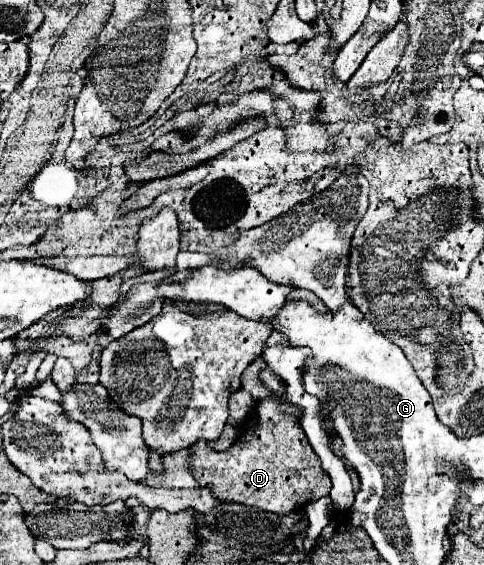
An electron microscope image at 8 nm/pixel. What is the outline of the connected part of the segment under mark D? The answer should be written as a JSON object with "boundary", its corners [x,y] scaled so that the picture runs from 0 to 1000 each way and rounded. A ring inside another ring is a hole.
{"boundary":[[[545,708],[533,712],[537,754],[508,782],[483,782],[479,793],[446,800],[421,779],[397,789],[397,835],[413,860],[430,864],[463,888],[500,888],[545,906],[599,910],[632,892],[682,874],[682,846],[669,839],[653,800],[636,786],[620,754],[624,726],[591,719],[591,712]]]}

